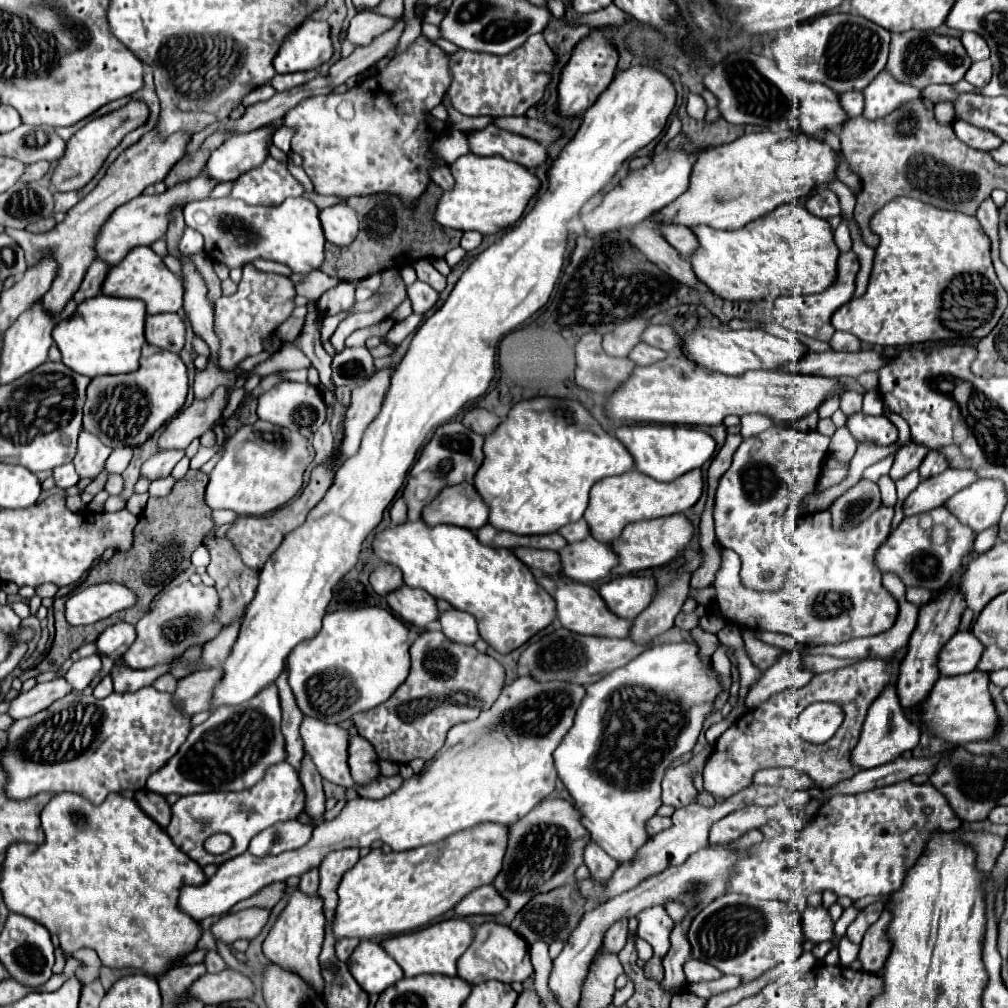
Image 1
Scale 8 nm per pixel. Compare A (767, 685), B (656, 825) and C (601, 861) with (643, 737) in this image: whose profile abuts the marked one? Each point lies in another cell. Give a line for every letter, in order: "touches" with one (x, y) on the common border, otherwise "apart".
A: apart
B: touches (645, 823)
C: touches (604, 850)

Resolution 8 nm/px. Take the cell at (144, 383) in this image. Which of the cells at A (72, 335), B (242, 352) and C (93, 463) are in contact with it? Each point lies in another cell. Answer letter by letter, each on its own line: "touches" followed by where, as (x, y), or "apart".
A: touches (124, 373)
B: apart
C: touches (98, 437)

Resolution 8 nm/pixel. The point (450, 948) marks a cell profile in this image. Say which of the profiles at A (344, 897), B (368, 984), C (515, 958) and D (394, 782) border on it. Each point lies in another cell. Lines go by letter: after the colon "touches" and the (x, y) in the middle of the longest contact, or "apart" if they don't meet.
A: touches (407, 931)
B: touches (393, 958)
C: touches (463, 951)
D: apart

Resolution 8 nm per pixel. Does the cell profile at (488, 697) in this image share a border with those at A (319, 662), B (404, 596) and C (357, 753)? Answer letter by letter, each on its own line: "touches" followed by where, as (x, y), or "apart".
A: touches (394, 690)
B: touches (425, 629)
C: touches (371, 745)

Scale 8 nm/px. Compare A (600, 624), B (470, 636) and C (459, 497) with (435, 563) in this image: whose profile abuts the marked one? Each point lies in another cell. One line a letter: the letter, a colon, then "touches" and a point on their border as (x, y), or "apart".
A: touches (555, 605)
B: touches (473, 616)
C: touches (447, 524)

